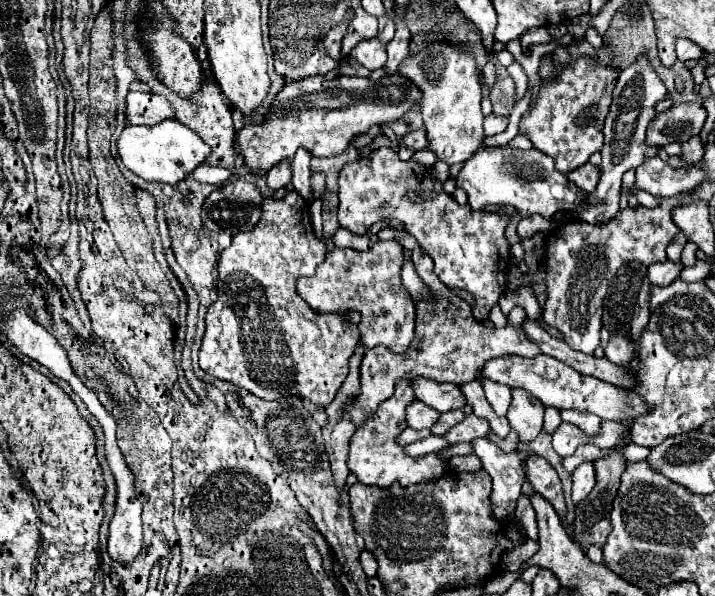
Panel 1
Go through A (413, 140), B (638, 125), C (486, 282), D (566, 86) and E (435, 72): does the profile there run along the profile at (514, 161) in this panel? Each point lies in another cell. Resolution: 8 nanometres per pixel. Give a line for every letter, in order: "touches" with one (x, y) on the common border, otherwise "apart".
A: apart
B: touches (580, 204)
C: touches (473, 210)
D: touches (549, 156)
E: touches (473, 154)

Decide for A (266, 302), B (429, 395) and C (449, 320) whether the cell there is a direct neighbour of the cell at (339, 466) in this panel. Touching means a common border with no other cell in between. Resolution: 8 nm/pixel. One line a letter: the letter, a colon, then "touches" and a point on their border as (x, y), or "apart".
A: touches (346, 378)
B: apart
C: touches (354, 395)

